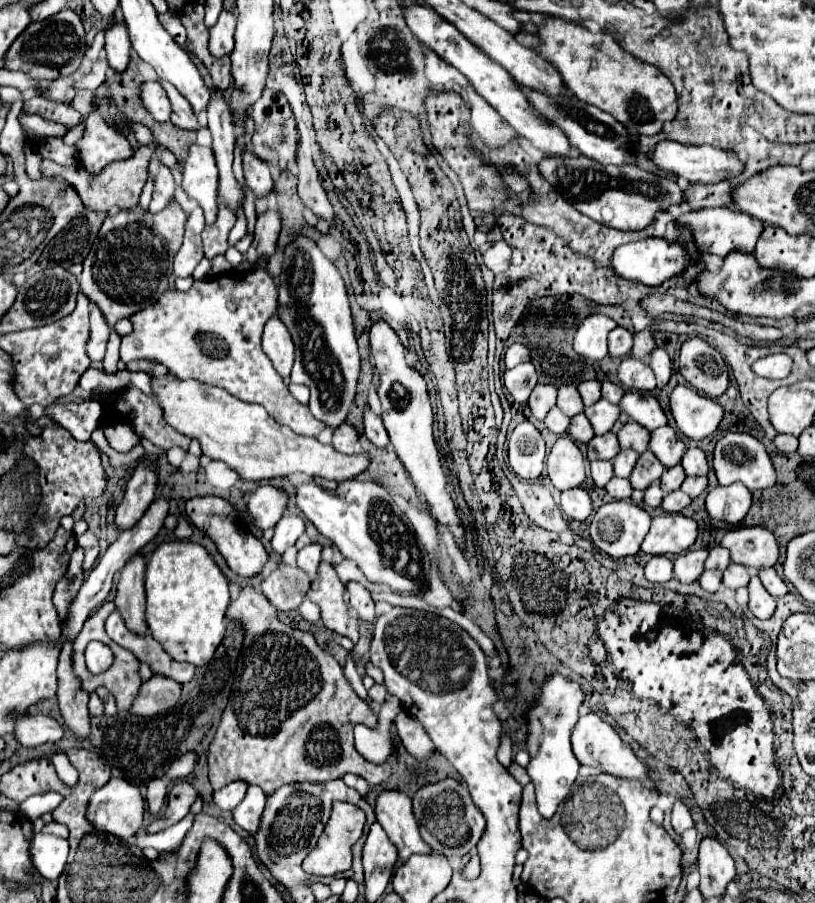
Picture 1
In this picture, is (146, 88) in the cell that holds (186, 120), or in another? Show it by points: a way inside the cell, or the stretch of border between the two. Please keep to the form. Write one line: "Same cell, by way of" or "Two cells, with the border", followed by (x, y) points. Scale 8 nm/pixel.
Two cells, with the border (158, 81), (162, 85), (162, 88), (165, 90), (166, 96), (169, 98), (172, 107), (169, 121)

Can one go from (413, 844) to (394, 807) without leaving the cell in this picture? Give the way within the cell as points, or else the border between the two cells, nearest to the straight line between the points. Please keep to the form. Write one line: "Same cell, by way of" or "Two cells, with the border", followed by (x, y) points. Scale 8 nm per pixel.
Same cell, by way of (403, 824)

